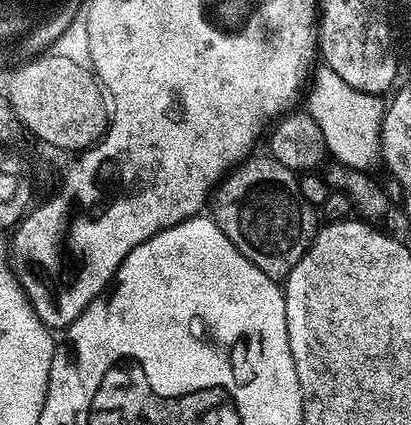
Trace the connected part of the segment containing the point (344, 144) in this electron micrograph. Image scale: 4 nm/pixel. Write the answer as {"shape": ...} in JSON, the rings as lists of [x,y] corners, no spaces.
{"shape":[[[320,67],[316,74],[311,74],[312,90],[308,93],[306,111],[318,123],[324,136],[324,148],[335,160],[352,169],[371,170],[372,164],[380,157],[380,120],[384,118],[385,102],[375,93],[359,93],[350,83],[345,83],[341,77],[327,67]]]}

